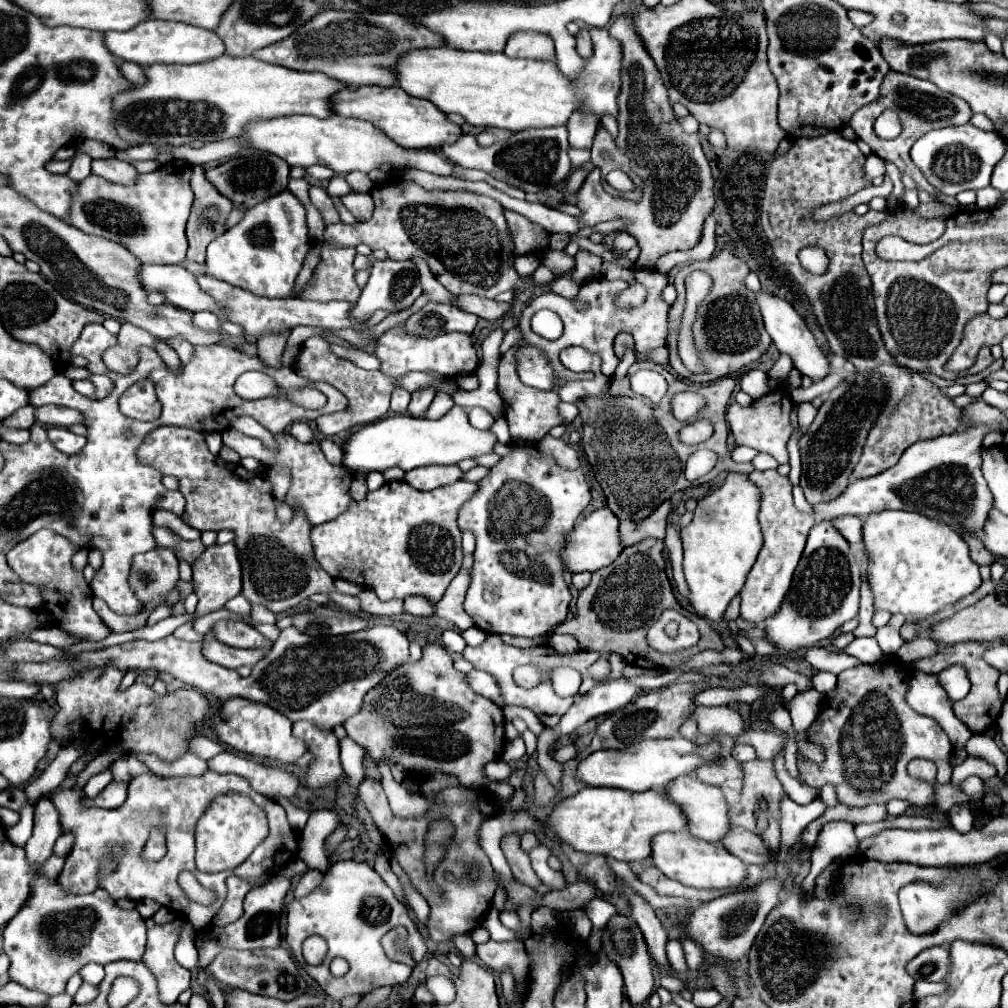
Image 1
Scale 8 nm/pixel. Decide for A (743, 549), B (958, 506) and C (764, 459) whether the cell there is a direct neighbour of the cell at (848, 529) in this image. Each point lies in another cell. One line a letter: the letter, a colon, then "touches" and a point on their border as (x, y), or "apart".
A: apart
B: touches (850, 515)
C: apart

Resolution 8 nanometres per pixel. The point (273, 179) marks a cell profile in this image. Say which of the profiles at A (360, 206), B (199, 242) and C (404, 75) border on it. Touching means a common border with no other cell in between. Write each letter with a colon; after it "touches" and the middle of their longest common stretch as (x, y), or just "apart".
A: apart
B: touches (216, 188)
C: apart

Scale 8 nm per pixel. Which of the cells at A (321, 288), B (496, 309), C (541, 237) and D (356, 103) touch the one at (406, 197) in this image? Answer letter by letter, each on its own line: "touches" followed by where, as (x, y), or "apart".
A: touches (337, 246)
B: touches (475, 295)
C: touches (510, 232)
D: apart

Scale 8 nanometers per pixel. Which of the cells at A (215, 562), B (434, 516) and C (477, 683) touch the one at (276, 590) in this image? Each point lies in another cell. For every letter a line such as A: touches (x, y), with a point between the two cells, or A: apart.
A: touches (240, 565)
B: touches (315, 557)
C: apart

